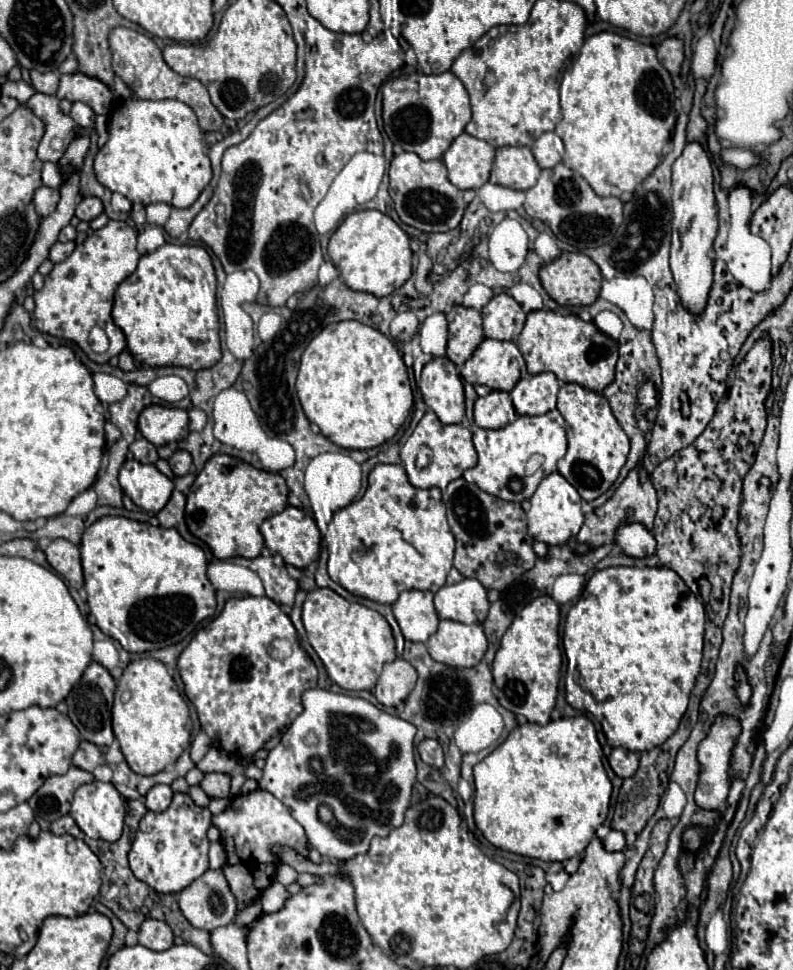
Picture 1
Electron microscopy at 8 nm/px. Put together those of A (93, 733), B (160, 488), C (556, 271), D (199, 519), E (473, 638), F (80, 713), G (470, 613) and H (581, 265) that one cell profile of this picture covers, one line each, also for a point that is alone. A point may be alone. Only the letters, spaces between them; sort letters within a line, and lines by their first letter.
A F
B
C H
D
E
G

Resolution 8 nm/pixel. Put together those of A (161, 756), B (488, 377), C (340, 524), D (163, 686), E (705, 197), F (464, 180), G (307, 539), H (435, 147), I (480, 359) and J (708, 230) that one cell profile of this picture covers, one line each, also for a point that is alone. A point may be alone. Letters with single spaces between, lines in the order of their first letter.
A D
B I
C
E J
F
G
H

